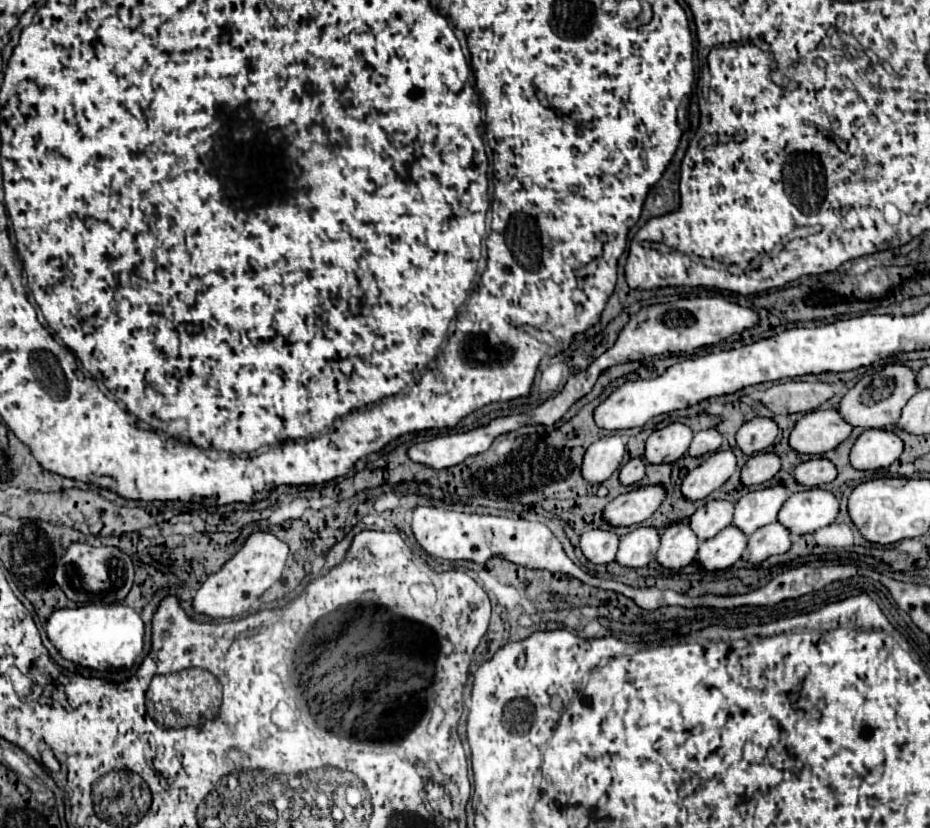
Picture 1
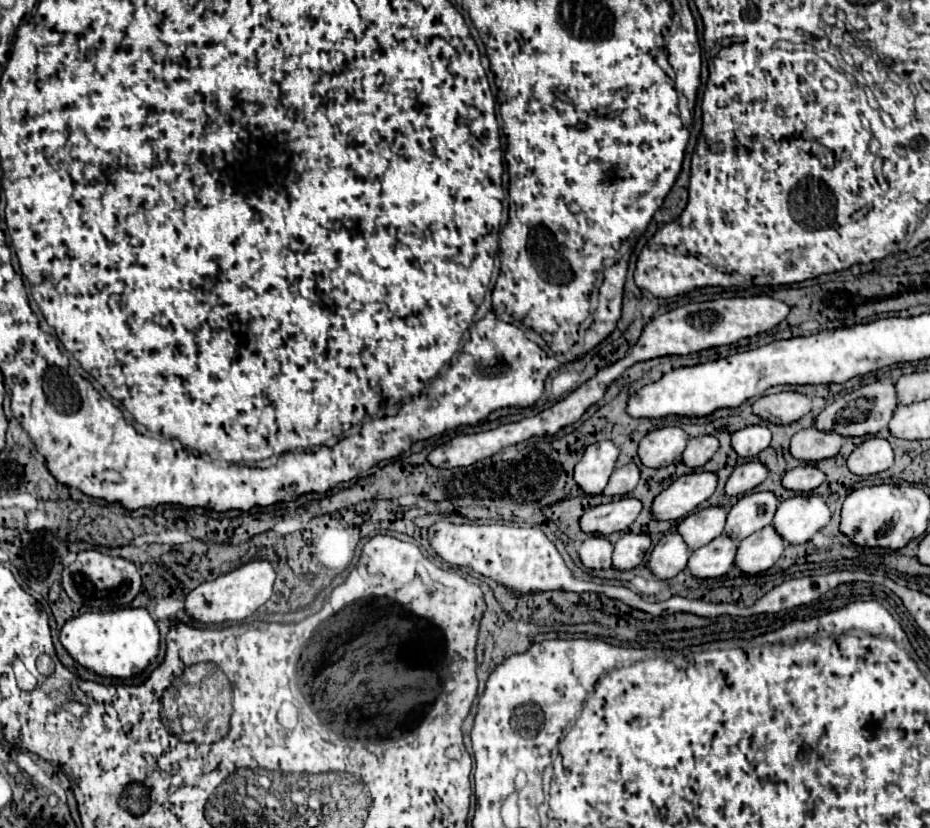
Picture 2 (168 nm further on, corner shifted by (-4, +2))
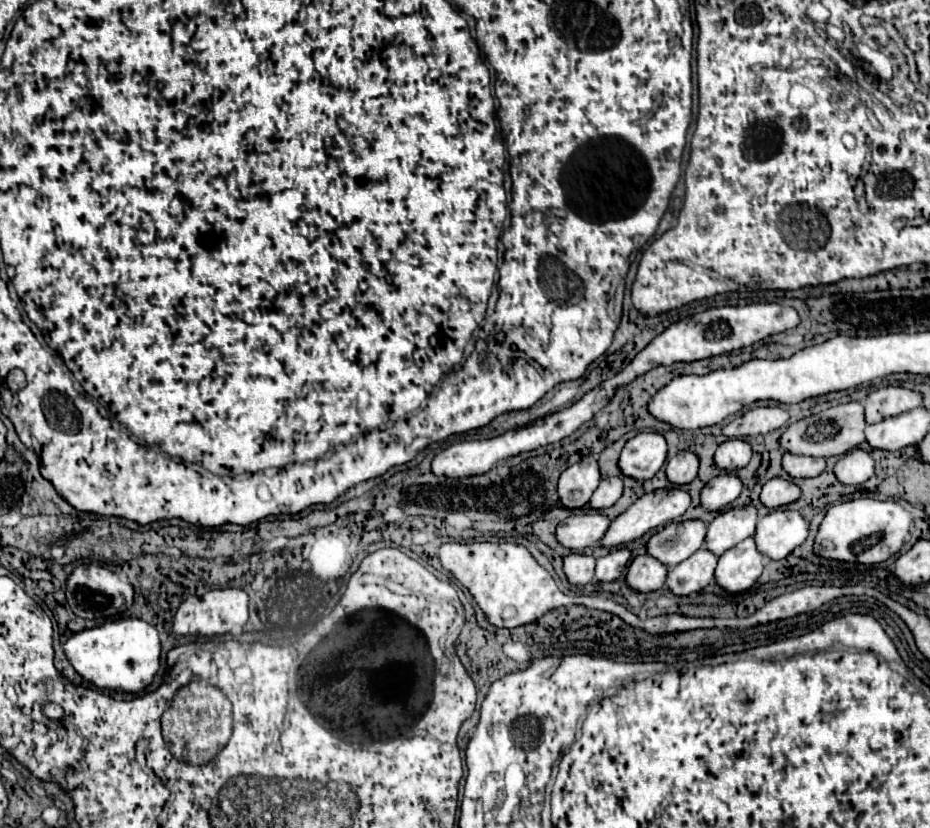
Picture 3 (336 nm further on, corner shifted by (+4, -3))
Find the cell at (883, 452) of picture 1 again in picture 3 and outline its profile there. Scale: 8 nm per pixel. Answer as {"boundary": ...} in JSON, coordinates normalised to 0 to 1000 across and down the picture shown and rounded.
{"boundary":[[[917,542],[898,559],[896,569],[904,583],[924,586],[924,583],[930,583],[934,576],[939,576],[941,557],[934,547],[930,547],[926,542]]]}

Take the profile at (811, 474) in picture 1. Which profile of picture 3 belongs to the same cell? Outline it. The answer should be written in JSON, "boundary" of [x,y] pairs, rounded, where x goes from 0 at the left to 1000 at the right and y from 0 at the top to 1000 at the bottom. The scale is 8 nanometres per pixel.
{"boundary":[[[833,576],[831,581],[825,581],[820,586],[816,605],[823,612],[833,615],[833,612],[842,612],[842,610],[848,610],[848,607],[857,605],[859,598],[861,598],[861,591],[853,581],[844,581],[844,579]]]}

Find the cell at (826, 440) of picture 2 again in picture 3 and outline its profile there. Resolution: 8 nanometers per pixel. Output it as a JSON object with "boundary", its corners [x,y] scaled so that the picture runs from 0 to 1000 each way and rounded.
{"boundary":[[[851,547],[842,550],[842,566],[853,576],[853,579],[872,579],[885,571],[887,566],[887,554],[883,552],[857,552]]]}

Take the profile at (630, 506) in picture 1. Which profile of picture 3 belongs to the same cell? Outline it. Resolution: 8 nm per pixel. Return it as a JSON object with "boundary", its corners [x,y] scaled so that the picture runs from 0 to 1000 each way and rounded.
{"boundary":[[[644,617],[616,622],[599,636],[597,649],[605,661],[614,665],[627,665],[629,661],[640,661],[644,656],[655,632],[657,629]]]}

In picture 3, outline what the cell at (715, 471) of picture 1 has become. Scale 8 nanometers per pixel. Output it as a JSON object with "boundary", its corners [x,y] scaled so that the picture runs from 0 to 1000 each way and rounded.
{"boundary":[[[724,588],[724,591],[715,591],[711,593],[702,593],[702,595],[696,595],[691,598],[689,603],[685,603],[678,612],[674,612],[668,622],[663,622],[659,627],[659,632],[655,634],[655,639],[651,641],[648,651],[644,653],[646,661],[663,661],[663,658],[672,658],[676,653],[683,653],[687,649],[691,649],[698,639],[704,639],[704,636],[711,636],[711,634],[717,634],[722,629],[730,629],[730,624],[739,617],[739,612],[743,610],[743,600],[739,593],[730,591],[730,588]]]}

